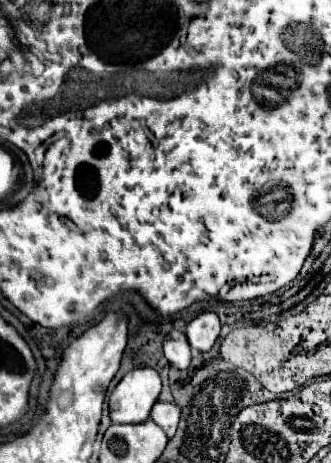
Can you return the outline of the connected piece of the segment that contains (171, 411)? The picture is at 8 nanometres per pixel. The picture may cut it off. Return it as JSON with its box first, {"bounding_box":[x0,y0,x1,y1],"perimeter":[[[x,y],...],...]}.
{"bounding_box":[151,402,179,438],"perimeter":[[[155,402],[151,410],[151,420],[165,430],[167,438],[171,438],[179,424],[179,406],[169,402]]]}

